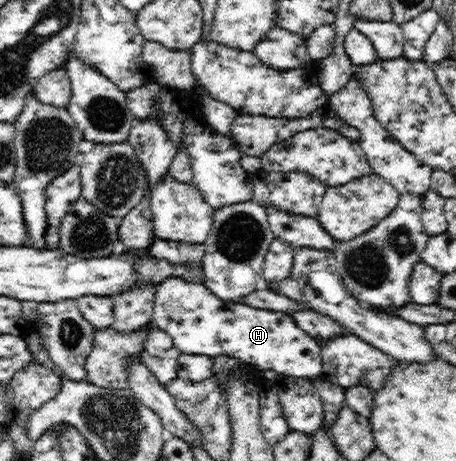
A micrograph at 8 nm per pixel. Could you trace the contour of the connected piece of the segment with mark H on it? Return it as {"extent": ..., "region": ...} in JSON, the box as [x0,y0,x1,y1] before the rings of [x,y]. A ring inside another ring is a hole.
{"extent":[151,277,322,378],"region":[[[169,277],[155,287],[151,322],[169,334],[181,354],[230,355],[257,370],[272,369],[275,373],[296,378],[320,378],[322,372],[319,341],[297,327],[289,315],[243,303],[223,301],[203,283]]]}

